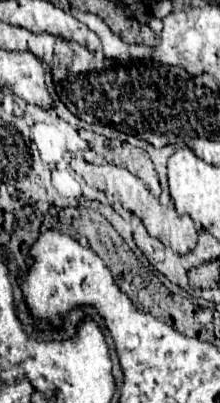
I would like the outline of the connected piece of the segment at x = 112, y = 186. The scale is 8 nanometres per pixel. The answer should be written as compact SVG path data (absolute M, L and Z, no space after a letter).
M74 157L72 159L72 167L76 173L80 173L80 176L84 178L86 183L97 190L103 191L107 198L110 200L111 207L119 207L121 205L124 209L128 209L130 213L134 213L138 219L142 219L146 231L150 233L150 237L156 237L160 239L164 245L168 245L174 253L178 255L184 255L188 251L192 251L198 243L198 231L194 227L194 221L184 215L180 217L174 209L166 209L160 205L160 201L146 189L146 185L134 177L130 171L125 168L117 167L113 164L94 165L80 159L80 157Z

